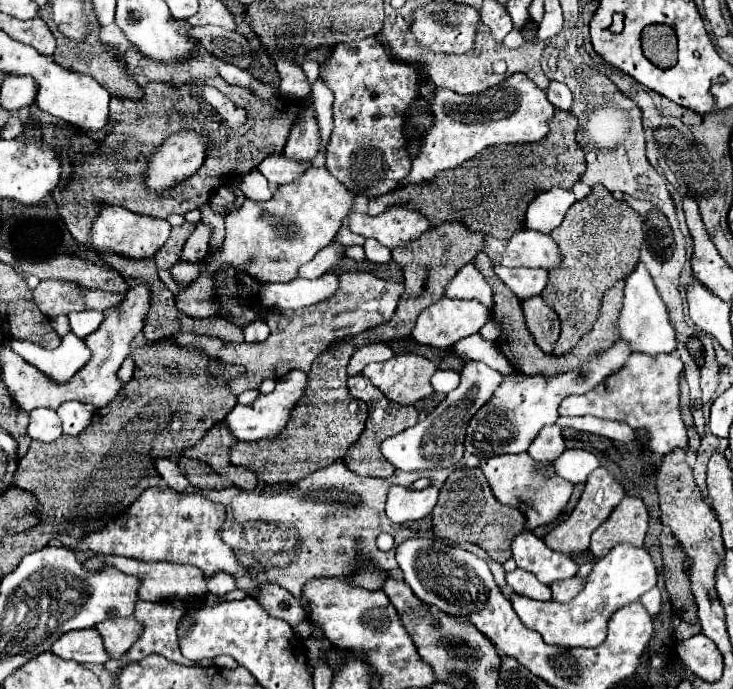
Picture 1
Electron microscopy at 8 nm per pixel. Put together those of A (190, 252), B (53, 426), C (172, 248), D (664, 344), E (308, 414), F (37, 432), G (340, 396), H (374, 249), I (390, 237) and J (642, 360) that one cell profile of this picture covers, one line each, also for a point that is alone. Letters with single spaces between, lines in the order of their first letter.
A
B F
C
D
E G
H
I
J

